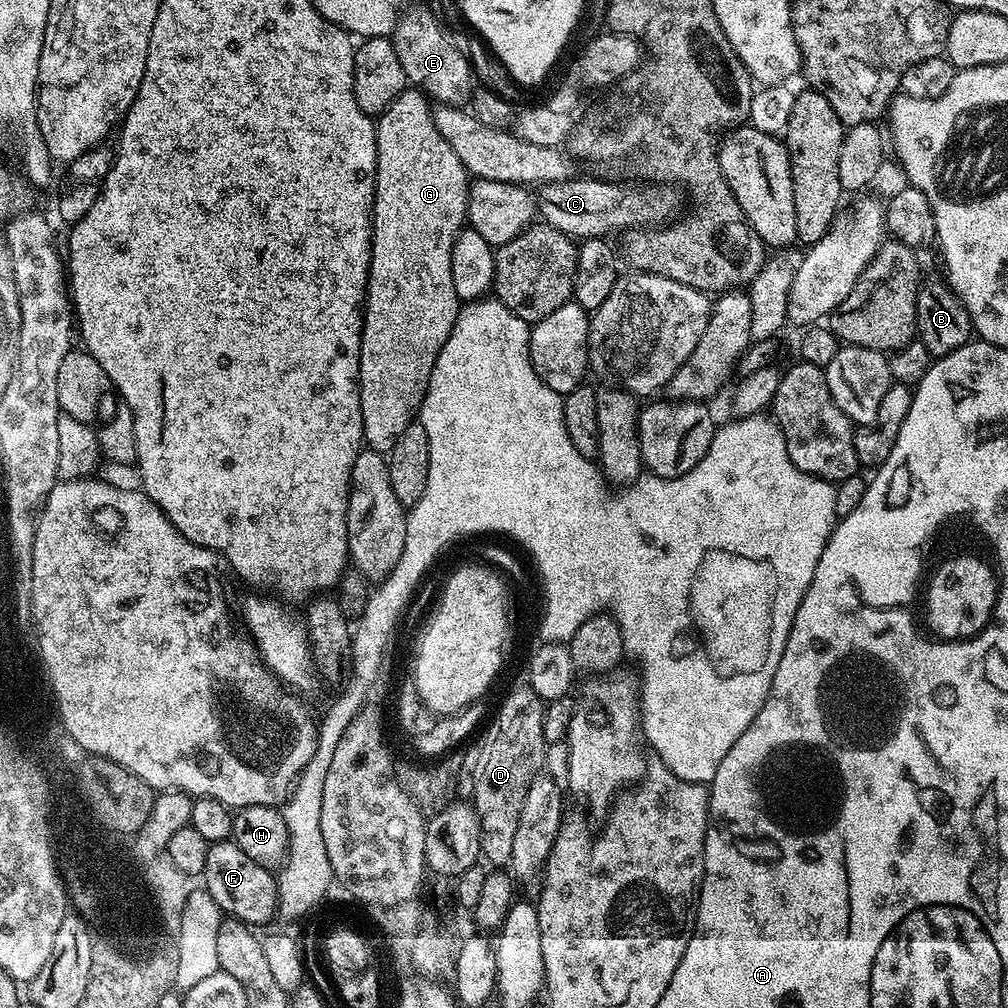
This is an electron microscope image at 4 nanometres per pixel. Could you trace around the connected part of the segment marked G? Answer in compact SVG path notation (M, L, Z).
M415 86L405 87L397 94L390 106L381 112L375 121L376 126L376 193L372 199L372 257L368 267L368 287L364 293L362 305L362 323L360 325L360 405L362 406L362 426L364 427L364 444L375 452L387 454L398 442L398 434L406 430L406 426L414 423L414 417L420 411L420 403L428 392L430 374L434 370L434 362L438 362L438 354L442 354L442 346L446 346L446 338L450 338L450 330L454 330L454 322L458 318L462 301L454 294L454 274L450 274L450 254L456 241L456 236L465 227L468 218L468 186L470 177L462 166L458 154L438 134L438 126L434 122L433 105Z

